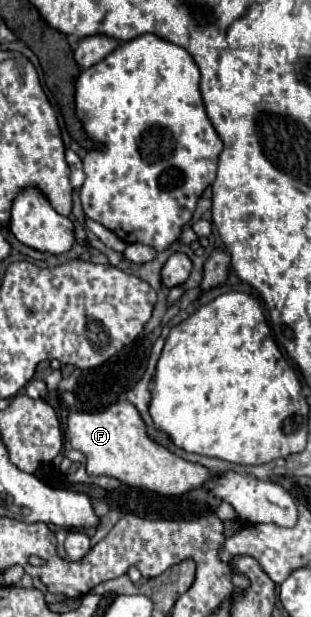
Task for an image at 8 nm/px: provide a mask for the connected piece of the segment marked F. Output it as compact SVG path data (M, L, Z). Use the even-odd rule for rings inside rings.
M117 400L99 410L83 412L69 410L67 414L67 438L73 450L85 454L87 474L89 476L111 476L121 480L123 484L147 488L151 492L163 496L179 496L189 492L191 488L201 486L211 480L211 474L205 466L187 462L167 448L155 444L145 430L145 424L137 412L137 408L127 400Z

